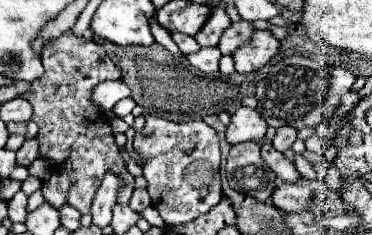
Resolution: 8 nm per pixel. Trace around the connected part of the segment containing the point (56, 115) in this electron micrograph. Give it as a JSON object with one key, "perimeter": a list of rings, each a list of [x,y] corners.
{"perimeter":[[[72,30],[60,34],[58,38],[44,44],[42,60],[46,64],[46,72],[42,78],[30,84],[30,90],[22,94],[34,108],[32,120],[38,124],[38,144],[40,158],[44,158],[50,166],[58,170],[66,170],[70,174],[70,190],[66,202],[80,210],[82,214],[90,214],[90,202],[104,178],[106,172],[114,172],[122,178],[121,192],[117,203],[128,205],[135,189],[134,176],[126,170],[126,164],[120,156],[120,148],[114,142],[112,128],[106,118],[100,116],[100,106],[92,104],[92,90],[104,80],[120,80],[120,68],[110,60],[106,50],[88,40],[84,36],[76,36]]]}

